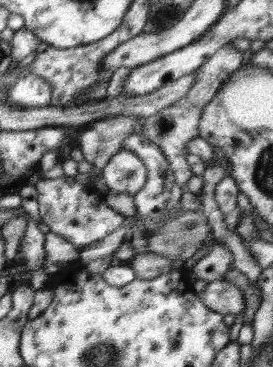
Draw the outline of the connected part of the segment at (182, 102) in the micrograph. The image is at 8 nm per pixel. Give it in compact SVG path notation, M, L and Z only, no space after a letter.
M229 41L222 46L205 64L195 70L195 79L187 91L185 97L175 101L175 104L165 107L159 112L142 119L142 136L150 143L161 146L167 163L170 164L176 177L176 183L181 188L186 189L187 182L193 175L192 168L188 164L186 157L190 152L190 144L199 136L198 124L201 120L202 112L211 106L212 98L217 94L219 87L223 85L231 74L237 69L241 69L242 51L231 45Z

